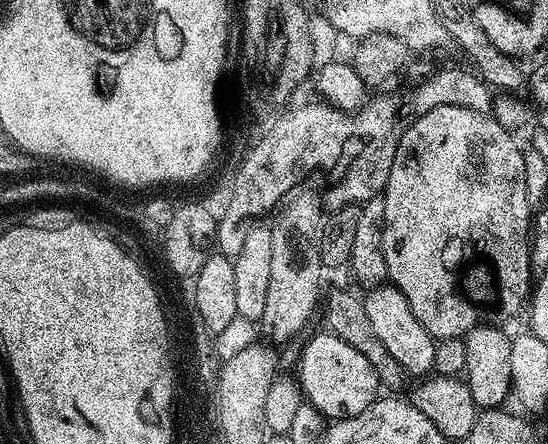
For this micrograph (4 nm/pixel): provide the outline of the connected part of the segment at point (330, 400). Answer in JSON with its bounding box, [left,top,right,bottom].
[297,332,381,420]

